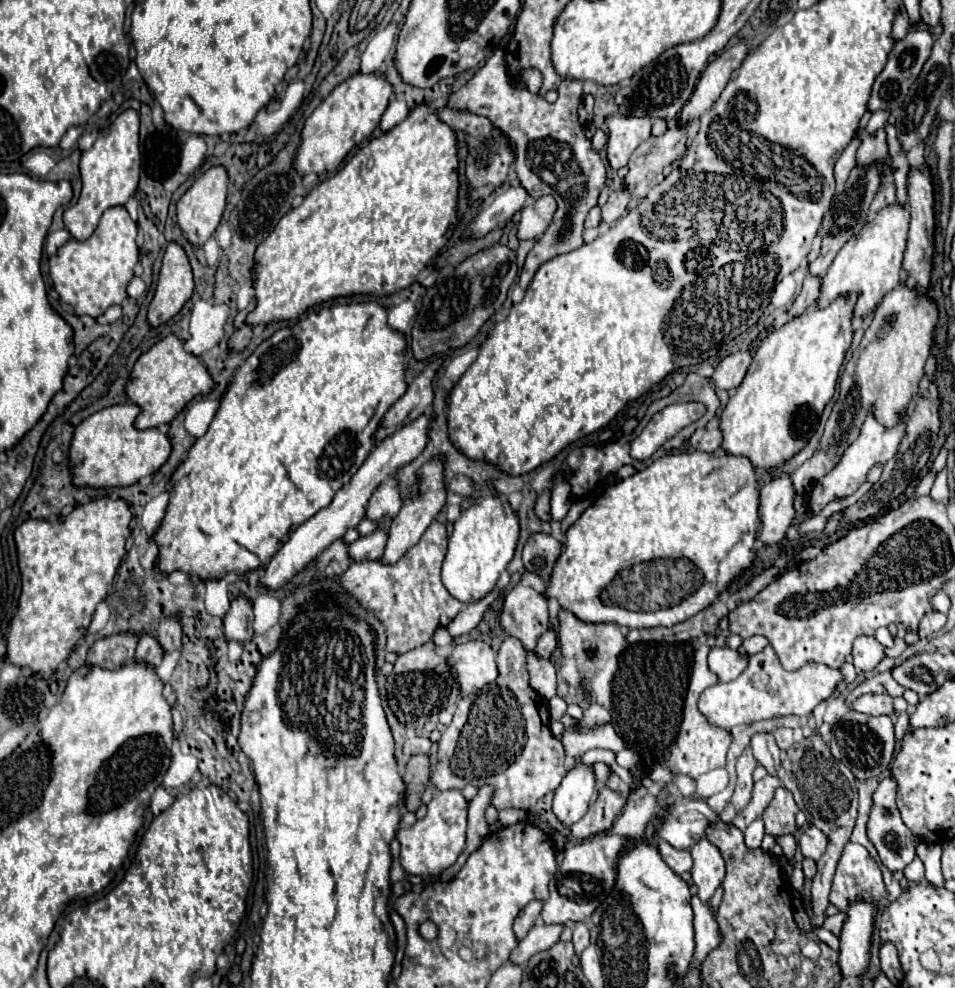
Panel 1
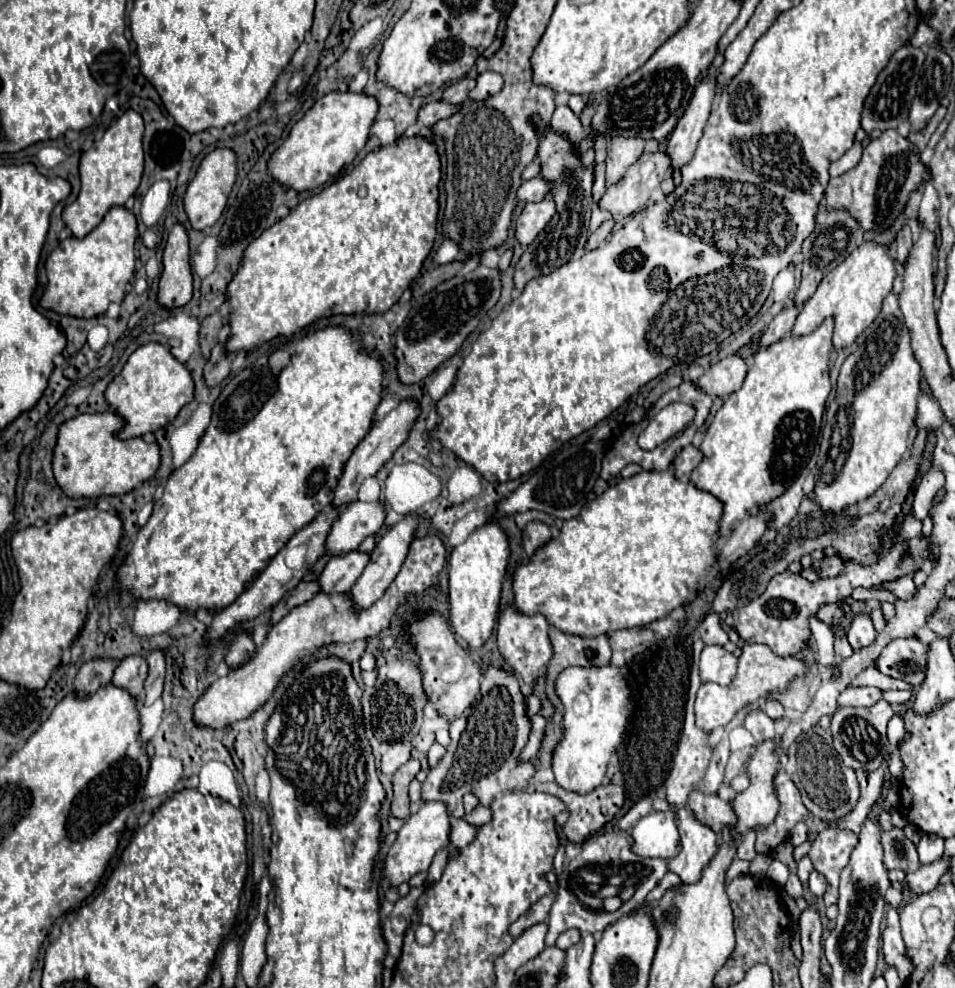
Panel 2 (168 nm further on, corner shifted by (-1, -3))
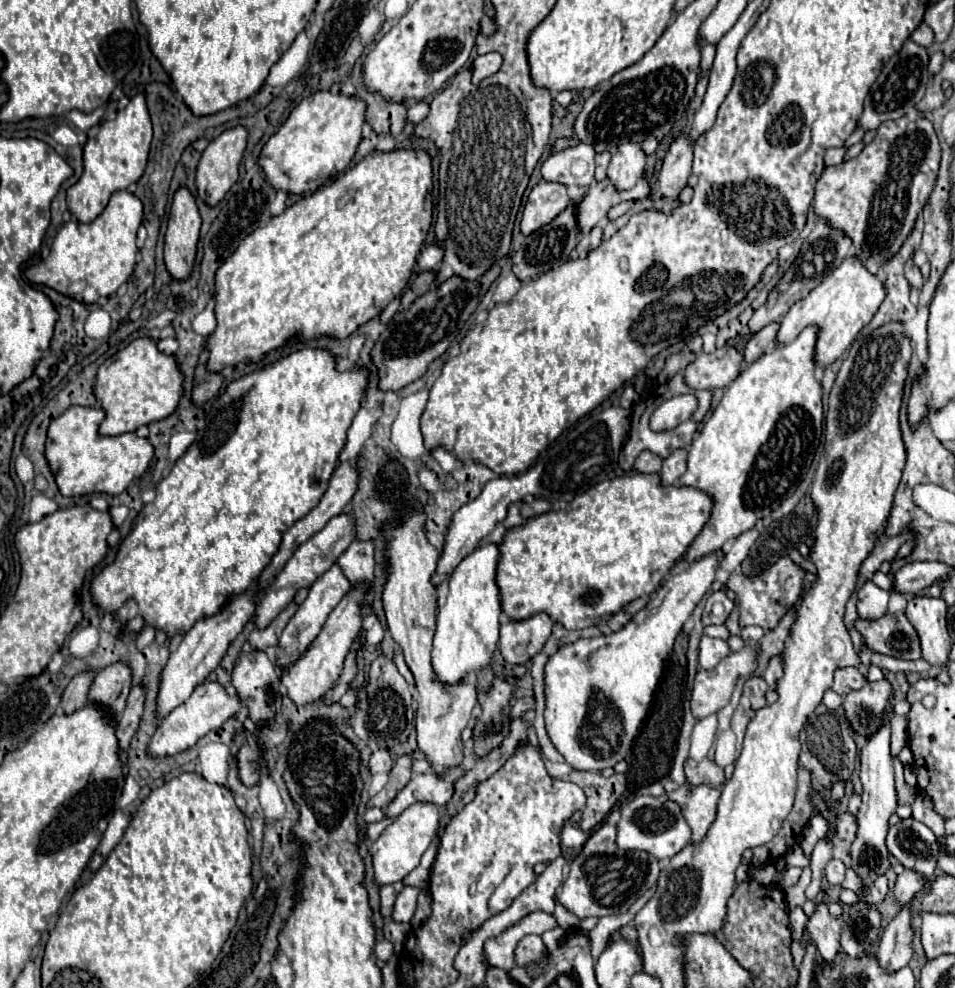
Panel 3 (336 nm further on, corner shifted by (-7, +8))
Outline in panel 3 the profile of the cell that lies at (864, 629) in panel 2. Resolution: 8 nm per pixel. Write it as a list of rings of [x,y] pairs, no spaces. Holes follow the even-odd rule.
[[[867,580],[857,590],[857,612],[861,618],[873,620],[883,616],[887,612],[887,602],[889,602],[889,592],[881,590],[871,580]]]

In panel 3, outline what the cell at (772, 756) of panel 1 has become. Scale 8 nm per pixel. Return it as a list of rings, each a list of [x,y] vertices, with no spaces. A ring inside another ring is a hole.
[[[749,676],[743,684],[743,694],[751,700],[751,708],[757,710],[757,708],[763,708],[767,706],[767,700],[765,700],[765,690],[767,690],[767,684],[761,676]]]

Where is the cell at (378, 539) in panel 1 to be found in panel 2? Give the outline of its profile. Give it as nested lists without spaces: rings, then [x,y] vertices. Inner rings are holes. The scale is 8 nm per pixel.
[[[349,551],[347,555],[331,557],[319,579],[321,591],[329,591],[329,593],[349,591],[359,579],[359,575],[363,573],[369,559],[371,555],[363,551]]]

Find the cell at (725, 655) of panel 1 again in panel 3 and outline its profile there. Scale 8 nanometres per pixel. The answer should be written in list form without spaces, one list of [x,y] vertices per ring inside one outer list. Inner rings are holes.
[[[703,636],[699,642],[699,668],[703,668],[703,670],[715,668],[729,654],[731,654],[731,650],[725,640]]]

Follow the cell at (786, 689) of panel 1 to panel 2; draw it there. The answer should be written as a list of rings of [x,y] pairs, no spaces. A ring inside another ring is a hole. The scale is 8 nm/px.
[[[757,643],[745,645],[743,655],[739,657],[737,677],[727,687],[721,687],[717,683],[703,683],[701,689],[697,691],[697,701],[695,701],[697,727],[703,731],[725,727],[743,707],[755,703],[761,697],[783,693],[797,677],[807,677],[807,675],[809,675],[809,667],[795,657],[777,657],[767,645],[757,645]]]

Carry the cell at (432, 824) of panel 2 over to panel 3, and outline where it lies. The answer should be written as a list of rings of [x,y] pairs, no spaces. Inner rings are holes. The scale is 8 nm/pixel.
[[[417,802],[413,806],[409,806],[401,816],[395,818],[395,822],[391,822],[381,836],[369,846],[369,854],[373,860],[373,880],[377,886],[385,886],[385,884],[395,884],[399,880],[403,880],[413,868],[417,868],[423,852],[429,848],[431,840],[435,838],[437,832],[437,822],[439,822],[439,810],[433,804],[427,802]]]

